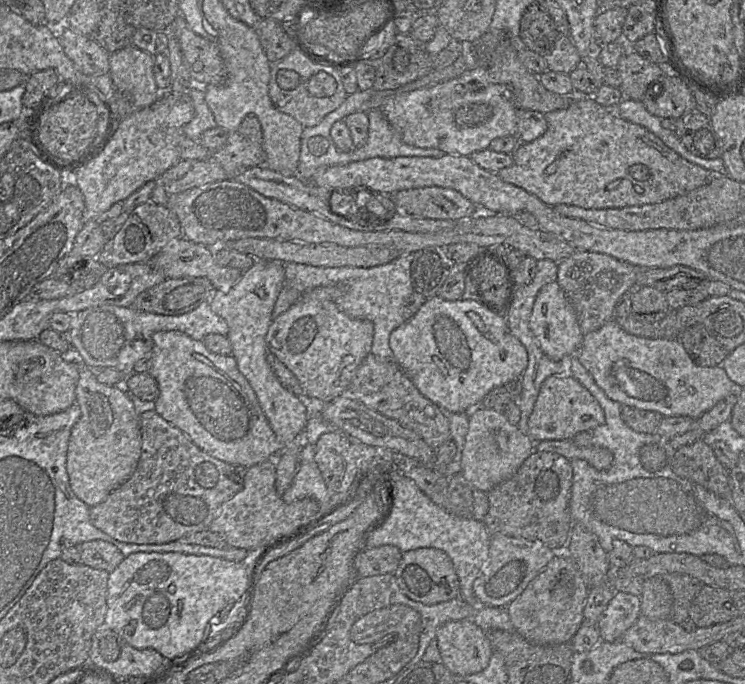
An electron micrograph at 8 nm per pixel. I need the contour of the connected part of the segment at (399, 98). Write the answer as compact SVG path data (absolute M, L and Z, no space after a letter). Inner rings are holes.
M483 66L430 87L390 96L379 109L406 144L436 148L450 155L470 156L488 149L495 138L518 133L518 109L512 102L512 93L504 84L491 82Z

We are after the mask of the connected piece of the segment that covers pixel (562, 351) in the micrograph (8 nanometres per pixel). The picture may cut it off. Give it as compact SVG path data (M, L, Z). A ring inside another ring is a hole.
M557 281L548 283L539 291L530 317L530 328L544 353L556 361L577 354L584 337L577 314Z

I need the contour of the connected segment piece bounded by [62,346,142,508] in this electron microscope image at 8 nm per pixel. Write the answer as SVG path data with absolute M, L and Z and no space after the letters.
M72 346L62 354L74 361L79 369L76 403L81 415L73 426L67 455L67 472L75 495L90 508L103 502L108 495L128 481L137 469L142 448L140 415L129 394L116 385L100 383Z

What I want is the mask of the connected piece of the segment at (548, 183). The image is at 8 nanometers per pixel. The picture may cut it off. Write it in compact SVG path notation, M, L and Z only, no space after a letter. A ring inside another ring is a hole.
M573 91L568 108L554 110L544 116L547 121L544 134L531 142L519 142L511 153L512 165L496 174L550 206L569 204L585 209L602 209L653 204L687 194L713 179L711 171L688 161L644 126L620 117L616 106L602 106L593 96Z

